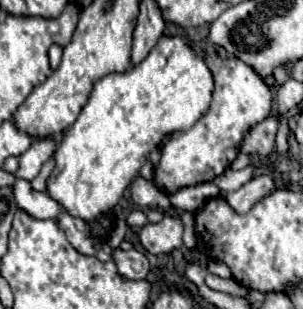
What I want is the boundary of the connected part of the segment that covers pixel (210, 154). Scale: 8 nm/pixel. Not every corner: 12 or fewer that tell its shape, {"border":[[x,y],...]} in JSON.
{"border":[[206,55],[212,103],[164,143],[166,195],[220,177],[272,109],[250,65]]}

